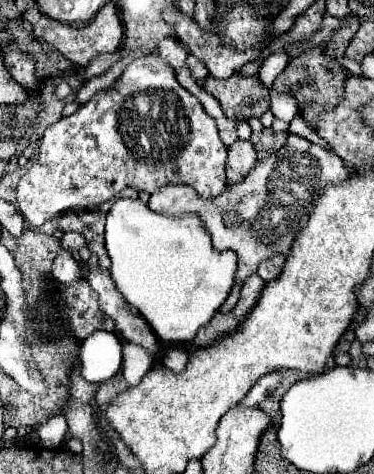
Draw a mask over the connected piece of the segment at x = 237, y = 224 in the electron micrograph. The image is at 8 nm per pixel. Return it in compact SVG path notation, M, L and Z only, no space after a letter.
M290 133L282 149L258 161L240 183L228 183L218 197L204 199L190 185L164 185L150 195L148 207L164 215L198 213L212 235L214 247L220 251L232 249L238 255L236 281L244 281L256 273L260 261L278 253L288 255L292 237L306 223L318 191L326 183L344 181L346 177L348 171L336 153Z

